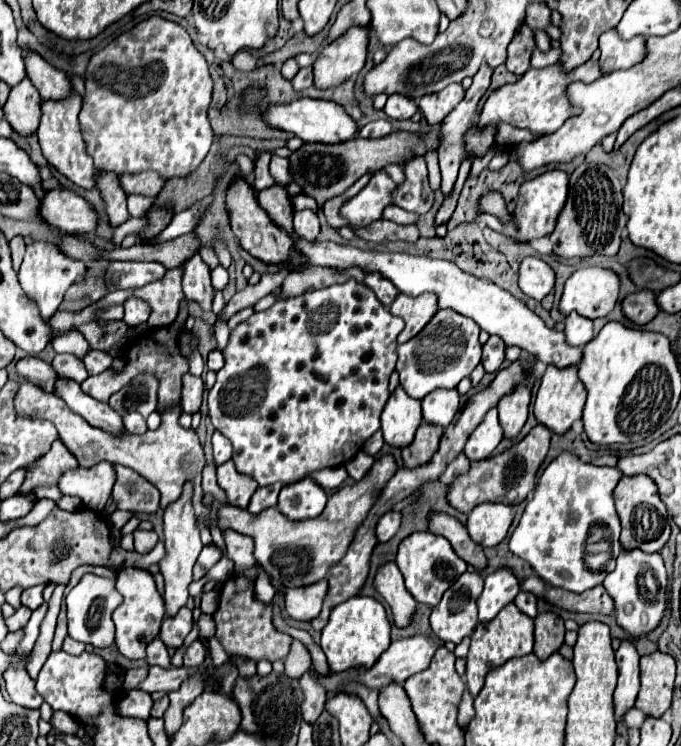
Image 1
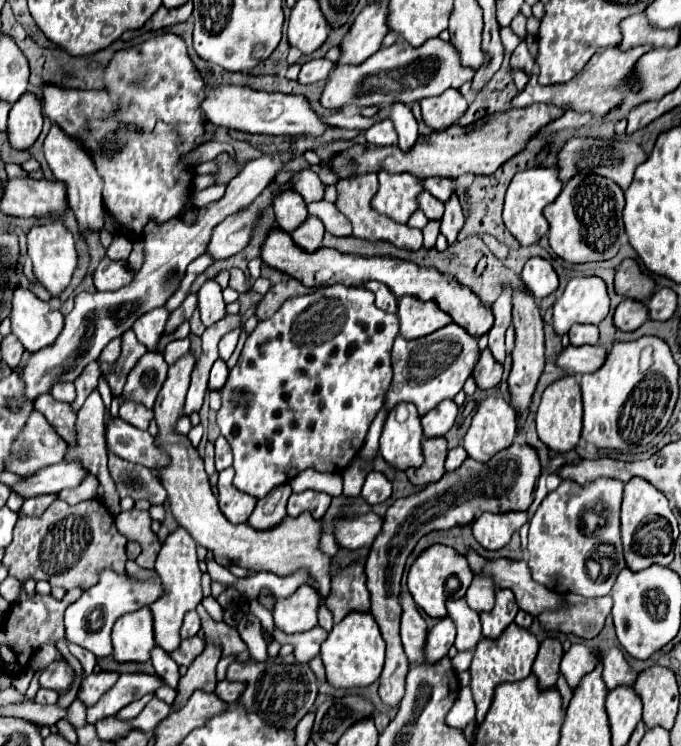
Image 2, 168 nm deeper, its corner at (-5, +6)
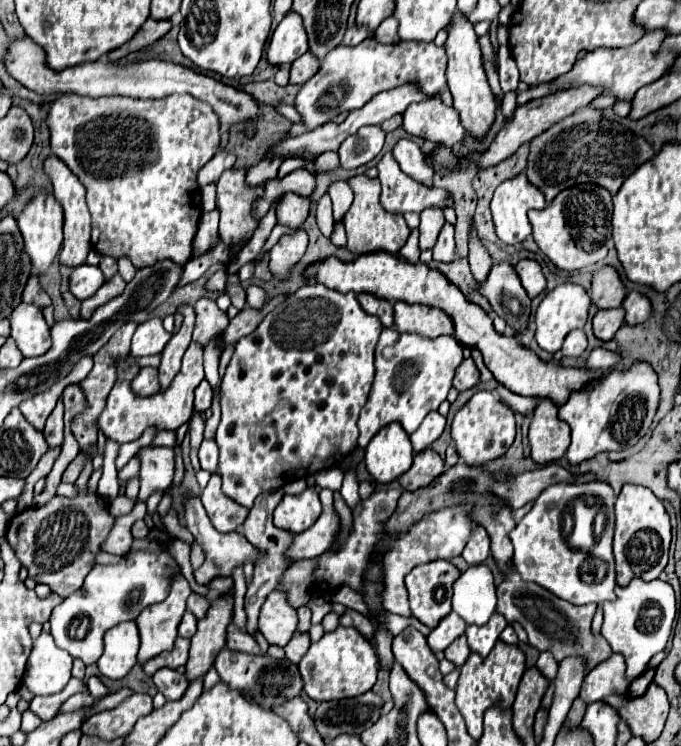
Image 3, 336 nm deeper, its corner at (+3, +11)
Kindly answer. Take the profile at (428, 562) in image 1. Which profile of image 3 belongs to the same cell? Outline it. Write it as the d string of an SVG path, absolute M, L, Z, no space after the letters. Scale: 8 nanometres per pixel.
M430 561L412 569L406 575L412 615L432 629L452 611L452 585L458 577L460 571L450 561Z

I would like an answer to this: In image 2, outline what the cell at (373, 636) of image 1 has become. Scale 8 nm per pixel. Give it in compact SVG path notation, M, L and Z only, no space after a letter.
M354 612L332 628L322 644L320 658L326 670L326 682L334 688L364 688L378 680L384 666L384 640L372 614Z

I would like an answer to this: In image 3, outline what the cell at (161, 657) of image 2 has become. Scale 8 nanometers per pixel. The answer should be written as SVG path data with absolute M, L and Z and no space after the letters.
M162 667L162 669L158 669L156 671L156 675L152 677L152 681L154 681L154 685L158 687L158 691L166 697L166 699L180 699L182 697L182 693L186 691L186 687L188 687L188 681L186 681L186 677L182 675L182 673L178 673L176 669L172 671L172 669L166 669L166 667Z

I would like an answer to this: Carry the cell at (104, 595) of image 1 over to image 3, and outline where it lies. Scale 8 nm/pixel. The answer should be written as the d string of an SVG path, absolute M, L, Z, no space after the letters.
M130 551L124 563L94 565L86 575L84 585L68 595L50 615L56 645L72 657L82 659L86 665L96 663L104 649L104 633L116 623L136 619L144 607L162 601L176 569L176 561L166 551Z

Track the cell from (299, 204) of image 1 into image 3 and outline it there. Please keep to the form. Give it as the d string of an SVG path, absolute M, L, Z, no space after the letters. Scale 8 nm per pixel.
M336 221L334 223L334 231L332 231L332 237L330 239L332 239L332 243L336 243L336 246L347 245L347 237L342 221Z

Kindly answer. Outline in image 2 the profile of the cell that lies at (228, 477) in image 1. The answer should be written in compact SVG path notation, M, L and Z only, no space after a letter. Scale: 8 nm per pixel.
M226 468L224 472L220 472L220 480L218 480L218 504L222 514L232 522L232 524L242 524L248 520L248 516L252 514L256 500L240 490L234 490L232 486L232 478L234 478L234 470Z

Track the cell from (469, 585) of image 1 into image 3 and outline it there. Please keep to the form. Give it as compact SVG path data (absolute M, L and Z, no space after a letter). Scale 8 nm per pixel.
M460 635L452 645L446 647L446 659L448 661L454 661L458 667L466 661L466 657L470 655L470 649L468 649L468 643L466 643L466 635Z

